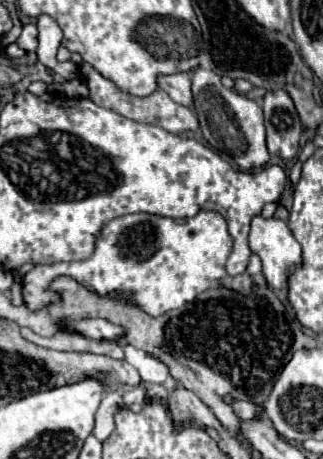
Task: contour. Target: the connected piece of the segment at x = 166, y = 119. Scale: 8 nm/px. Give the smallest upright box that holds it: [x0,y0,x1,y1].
[79,63,199,133]

